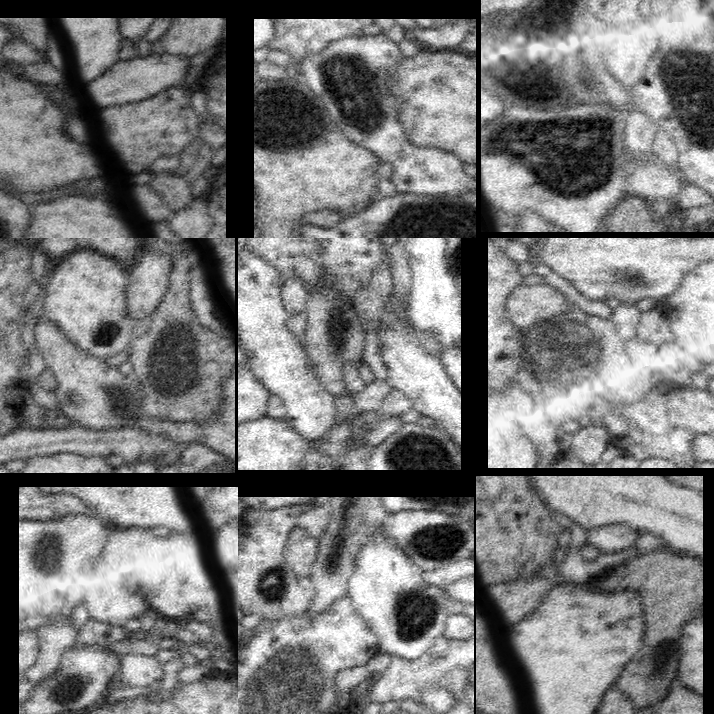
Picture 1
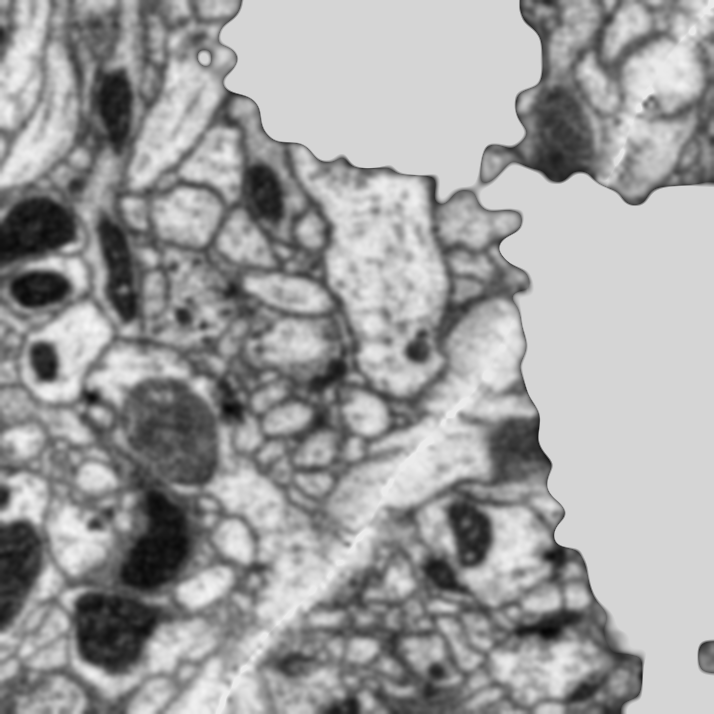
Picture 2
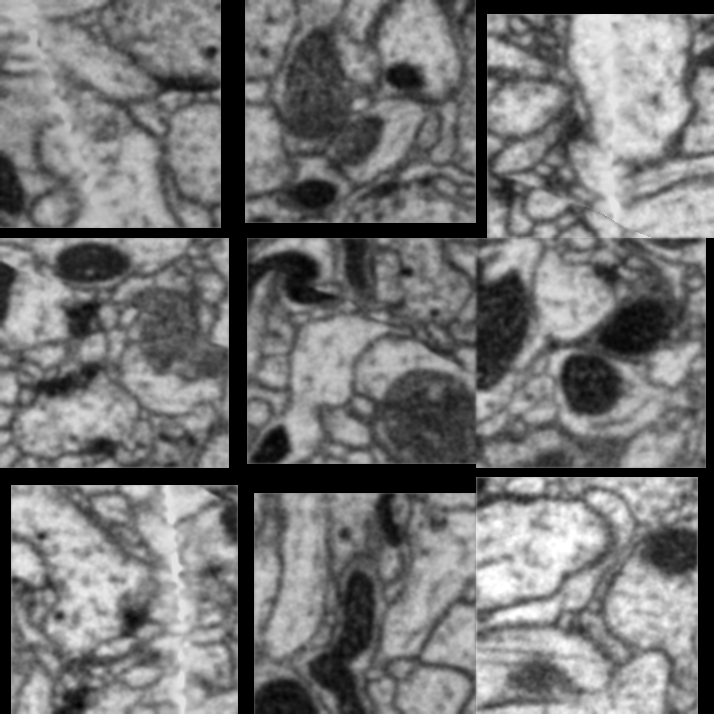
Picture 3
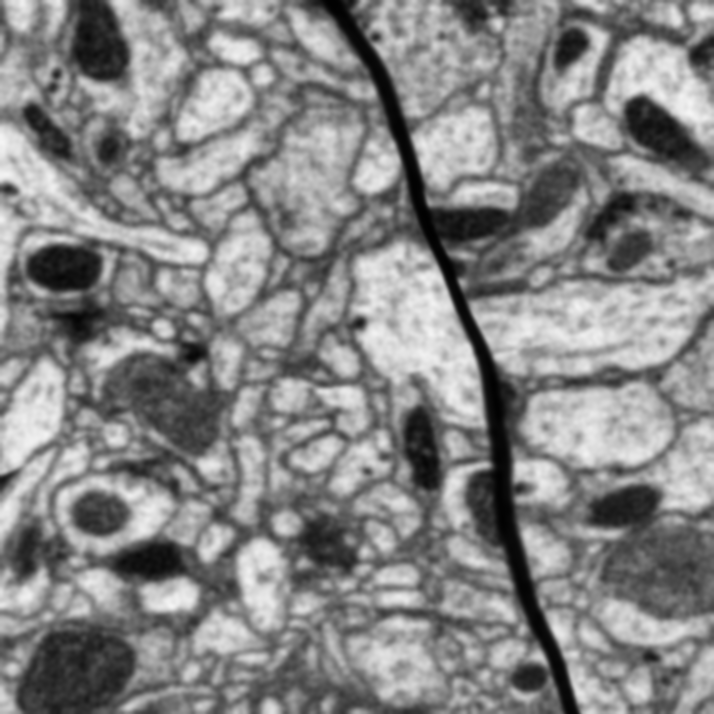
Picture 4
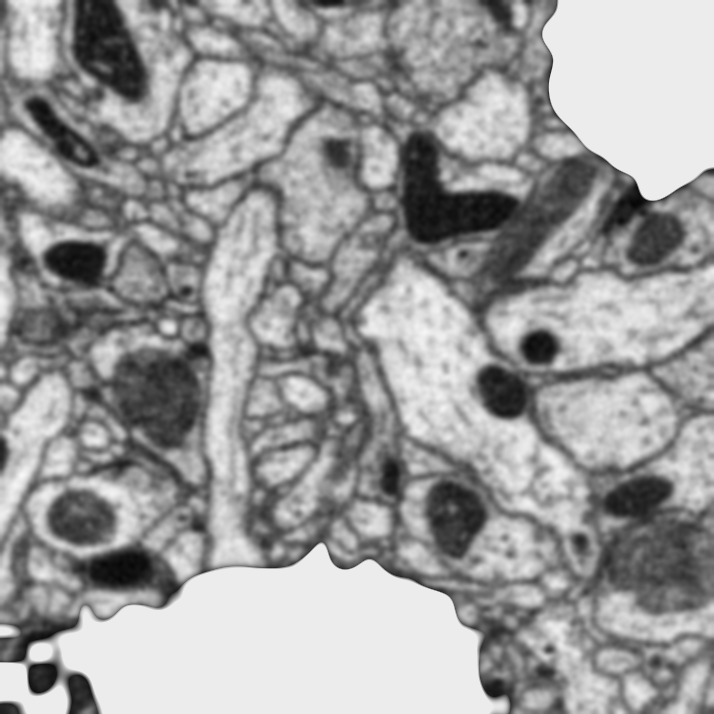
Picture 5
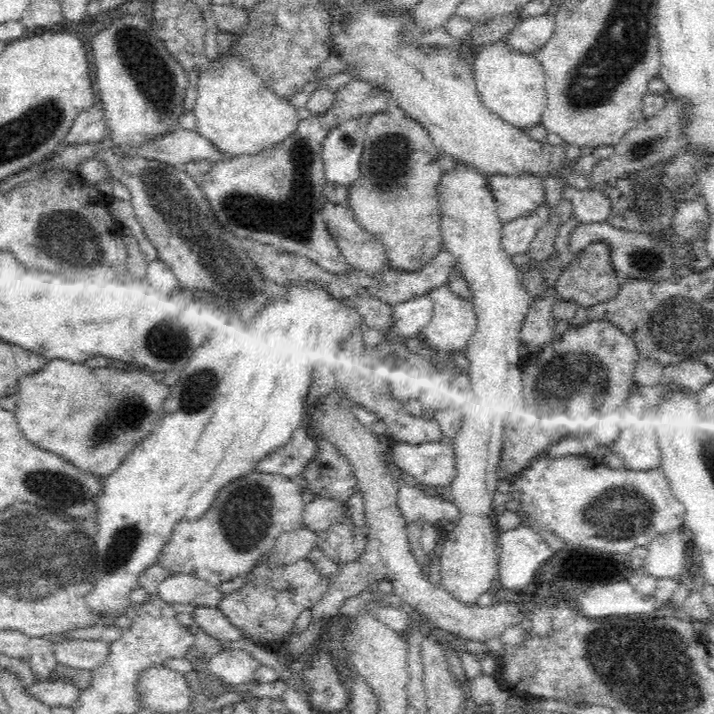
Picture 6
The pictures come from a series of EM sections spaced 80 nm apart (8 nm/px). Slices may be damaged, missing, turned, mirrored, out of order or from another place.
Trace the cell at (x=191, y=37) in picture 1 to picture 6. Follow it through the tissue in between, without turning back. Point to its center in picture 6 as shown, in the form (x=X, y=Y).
(x=516, y=196)

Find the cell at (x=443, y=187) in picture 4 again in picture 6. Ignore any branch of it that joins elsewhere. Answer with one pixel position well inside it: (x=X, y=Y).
(x=235, y=108)

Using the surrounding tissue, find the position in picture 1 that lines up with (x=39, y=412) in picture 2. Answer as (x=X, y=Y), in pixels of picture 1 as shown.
(x=421, y=667)

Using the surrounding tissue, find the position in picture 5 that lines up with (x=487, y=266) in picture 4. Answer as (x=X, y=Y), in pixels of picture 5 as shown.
(x=514, y=257)

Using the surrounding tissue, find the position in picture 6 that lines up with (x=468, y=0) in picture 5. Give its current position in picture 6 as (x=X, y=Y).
(x=256, y=2)

